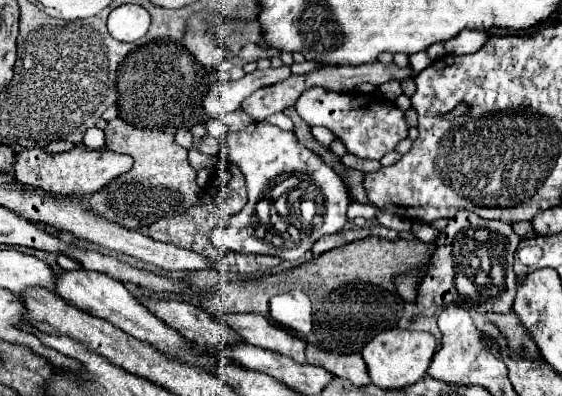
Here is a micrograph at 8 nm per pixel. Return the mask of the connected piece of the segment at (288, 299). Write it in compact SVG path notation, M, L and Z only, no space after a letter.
M299 290L271 298L269 312L273 322L279 326L285 326L299 334L309 334L313 330L311 300Z

